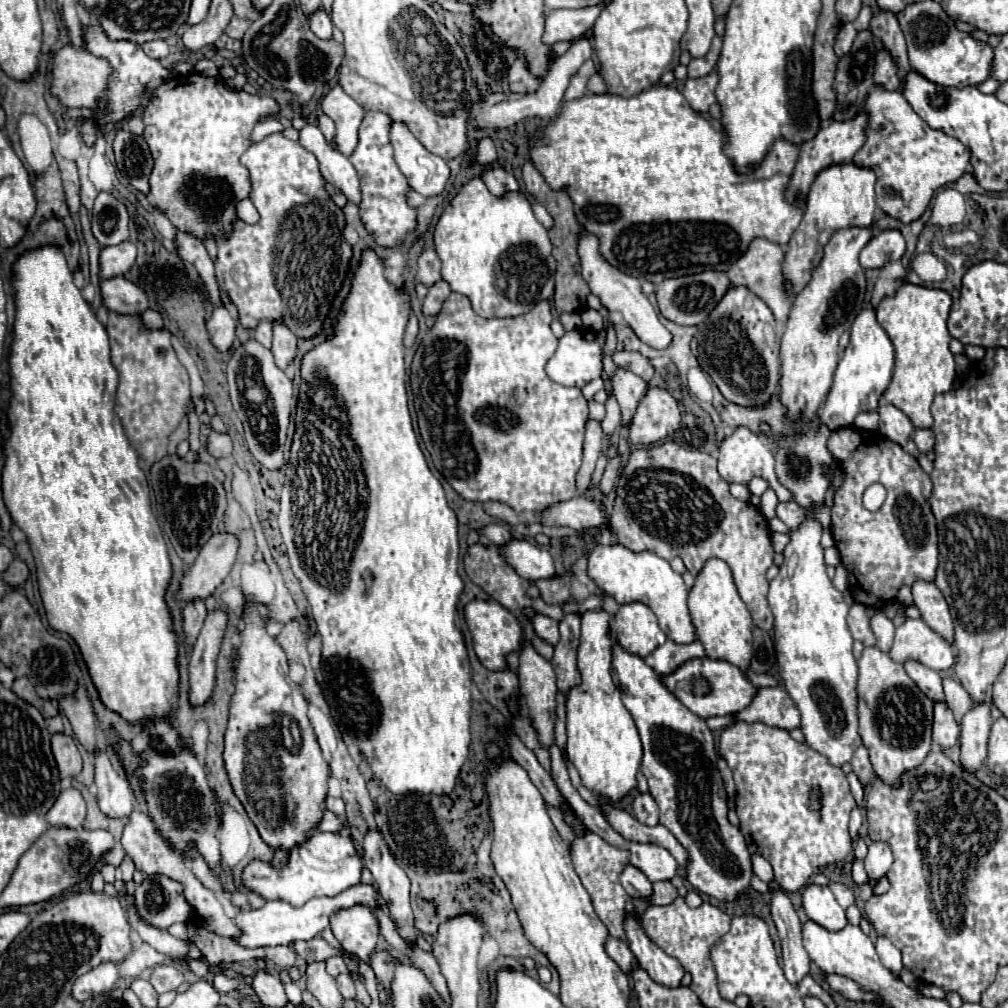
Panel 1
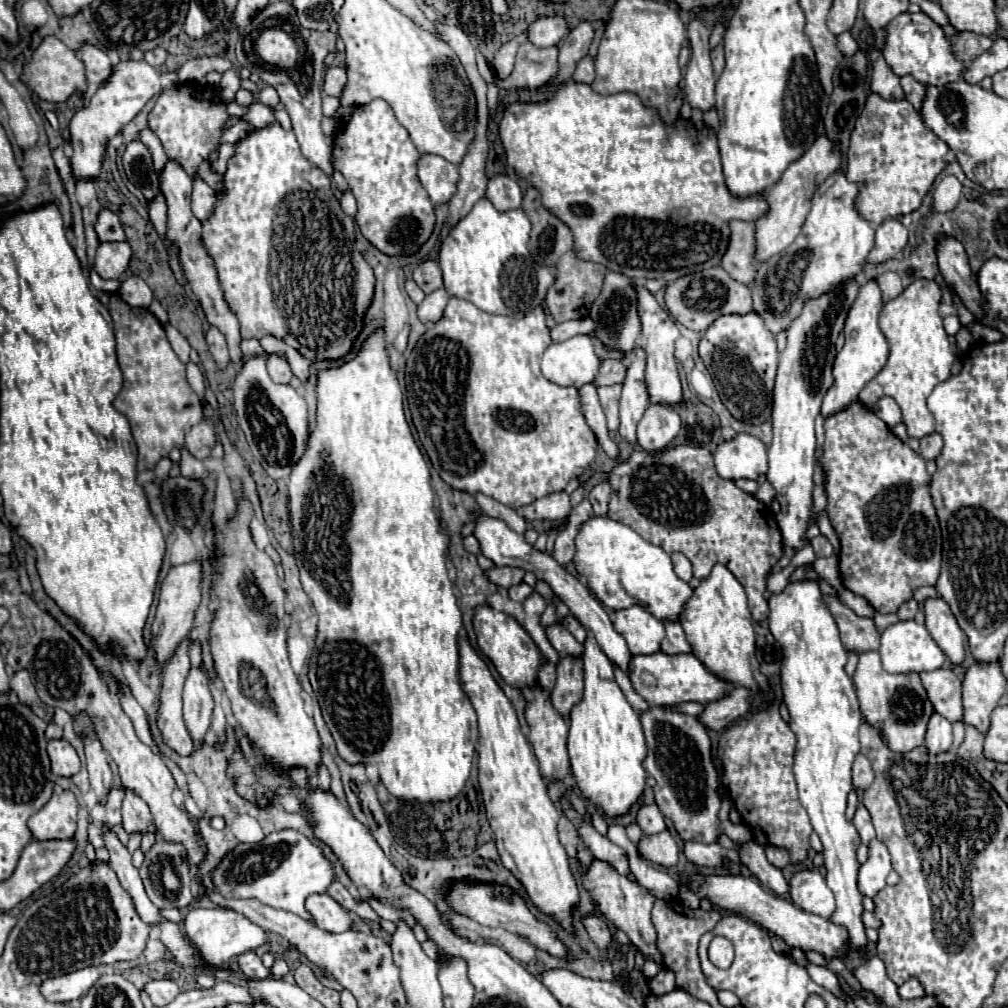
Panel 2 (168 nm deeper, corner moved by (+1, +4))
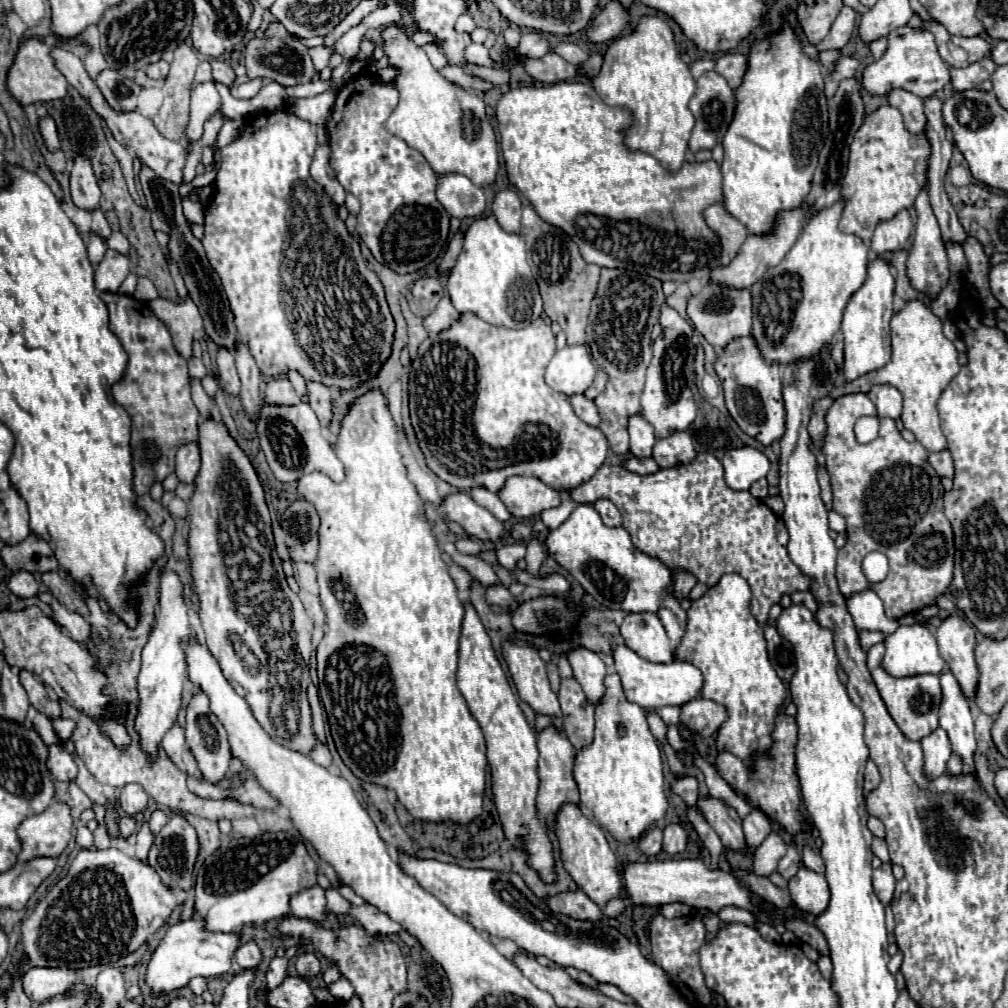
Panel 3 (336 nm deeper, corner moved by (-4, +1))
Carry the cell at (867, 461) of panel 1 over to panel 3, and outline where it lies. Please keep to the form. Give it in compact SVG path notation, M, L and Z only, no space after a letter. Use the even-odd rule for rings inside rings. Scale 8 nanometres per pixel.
M844 395L834 399L832 407L826 413L826 443L822 453L826 457L826 471L830 475L832 493L834 493L834 511L846 519L846 545L838 551L836 579L842 595L852 595L854 591L868 589L868 581L860 569L862 559L870 551L880 551L888 557L890 573L882 583L876 583L872 589L884 603L884 611L890 619L898 619L902 615L914 613L926 605L936 601L936 595L944 593L952 581L952 565L954 565L954 535L950 521L942 511L942 483L940 475L928 465L928 451L920 443L908 443L902 439L892 419L880 419L878 437L866 445L856 443L852 435L852 425L858 417L876 413L876 405L864 395Z

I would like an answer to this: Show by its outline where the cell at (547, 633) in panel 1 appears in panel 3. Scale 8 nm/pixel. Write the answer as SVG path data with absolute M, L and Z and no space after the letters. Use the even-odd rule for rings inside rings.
M576 647L566 657L572 665L574 679L584 687L588 701L596 705L596 701L604 695L604 677L608 673L606 665L594 651L586 647Z

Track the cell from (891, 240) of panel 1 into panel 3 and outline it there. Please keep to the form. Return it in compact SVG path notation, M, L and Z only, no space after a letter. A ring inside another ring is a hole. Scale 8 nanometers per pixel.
M900 211L892 221L884 221L876 227L872 241L870 241L870 249L876 255L884 255L890 251L900 251L908 245L912 233L912 225L910 225L910 215L908 211Z

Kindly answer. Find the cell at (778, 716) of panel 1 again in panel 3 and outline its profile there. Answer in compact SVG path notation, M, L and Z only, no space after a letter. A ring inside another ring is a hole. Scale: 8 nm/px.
M696 697L682 705L680 721L702 737L714 735L726 719L728 719L728 711L724 709L724 705L710 699Z

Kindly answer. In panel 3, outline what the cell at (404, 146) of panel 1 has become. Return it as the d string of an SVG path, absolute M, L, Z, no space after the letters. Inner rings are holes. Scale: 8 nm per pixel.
M458 173L438 175L436 197L442 203L442 207L458 219L480 217L486 209L482 187L474 185L468 177Z

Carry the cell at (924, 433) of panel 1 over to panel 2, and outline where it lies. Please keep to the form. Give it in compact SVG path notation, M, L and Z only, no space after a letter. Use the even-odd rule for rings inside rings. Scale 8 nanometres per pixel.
M929 434L925 438L921 438L921 456L925 460L937 460L937 456L941 454L943 448L943 438L939 434Z

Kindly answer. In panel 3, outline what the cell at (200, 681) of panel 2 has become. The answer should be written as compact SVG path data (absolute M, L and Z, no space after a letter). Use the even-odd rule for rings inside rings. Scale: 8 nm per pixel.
M196 691L188 709L186 709L186 741L198 761L198 767L202 771L202 777L210 783L218 783L226 777L228 773L228 761L230 761L230 745L228 745L228 737L226 737L226 729L220 725L218 717L210 711L210 701L208 695L204 691Z

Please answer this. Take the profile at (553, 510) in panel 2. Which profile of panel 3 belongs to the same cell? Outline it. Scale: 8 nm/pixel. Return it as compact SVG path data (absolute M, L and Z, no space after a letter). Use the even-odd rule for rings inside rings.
M510 477L498 497L516 519L538 517L542 511L558 507L562 501L556 489L546 487L542 481L536 481L536 477Z

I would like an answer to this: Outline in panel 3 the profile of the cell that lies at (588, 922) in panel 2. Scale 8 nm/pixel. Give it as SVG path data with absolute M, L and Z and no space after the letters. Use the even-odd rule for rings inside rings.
M580 889L574 891L574 893L560 893L560 895L554 895L546 901L550 905L550 909L554 913L562 913L562 915L568 915L572 919L578 919L578 921L594 921L594 923L600 923L604 913L602 909L590 901Z

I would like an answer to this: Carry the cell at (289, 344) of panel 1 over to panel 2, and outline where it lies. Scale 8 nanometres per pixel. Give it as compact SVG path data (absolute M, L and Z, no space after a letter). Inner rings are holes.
M271 354L271 356L267 358L267 372L269 372L271 380L273 380L273 382L279 382L279 384L289 384L291 378L293 378L291 368L289 368L289 364L285 362L285 358L279 358L279 356L275 356L275 354Z

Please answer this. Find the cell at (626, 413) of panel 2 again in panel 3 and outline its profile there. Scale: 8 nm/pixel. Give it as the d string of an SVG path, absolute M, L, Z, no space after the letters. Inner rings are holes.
M640 413L628 417L628 433L630 433L630 453L634 457L650 457L656 435L652 425Z

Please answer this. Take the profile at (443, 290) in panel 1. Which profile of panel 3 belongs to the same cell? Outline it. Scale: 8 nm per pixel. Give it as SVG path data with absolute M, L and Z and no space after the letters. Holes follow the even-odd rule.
M444 295L444 297L440 299L440 303L436 305L436 309L424 319L424 327L426 327L426 331L430 331L430 333L440 333L440 331L448 329L448 325L452 325L458 315L460 315L460 313L454 309L450 297Z

